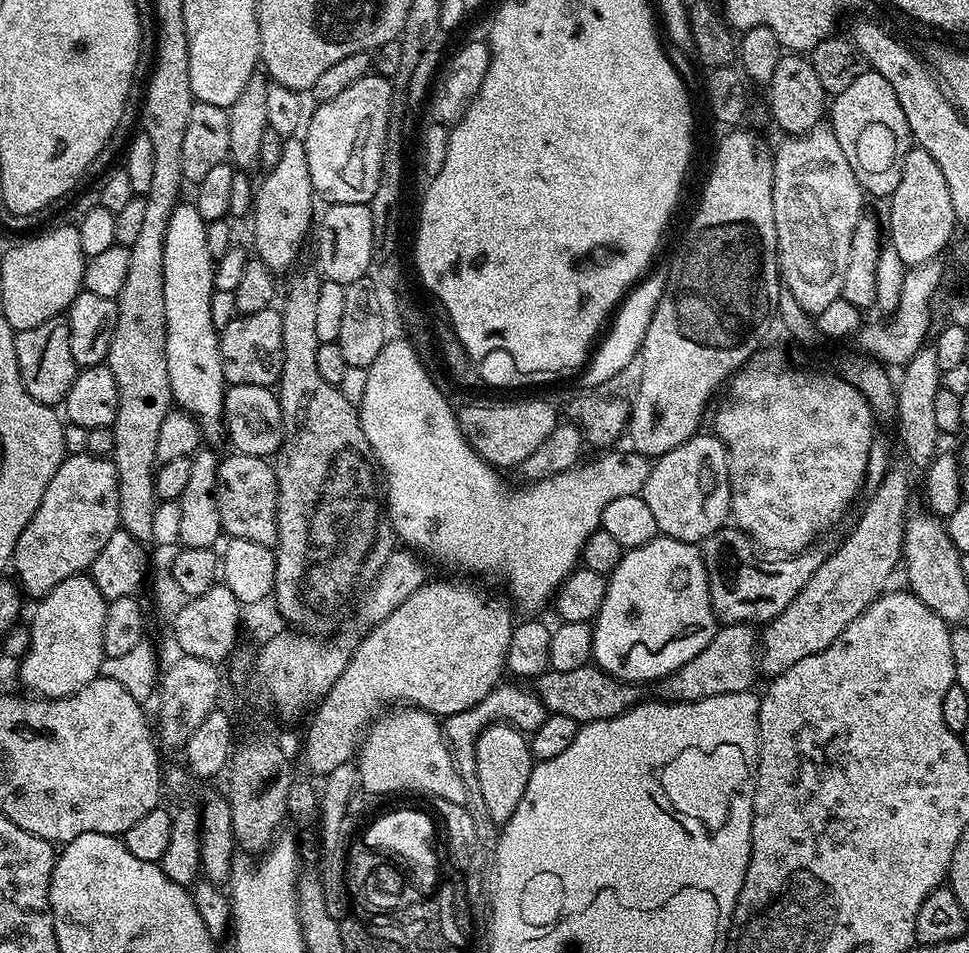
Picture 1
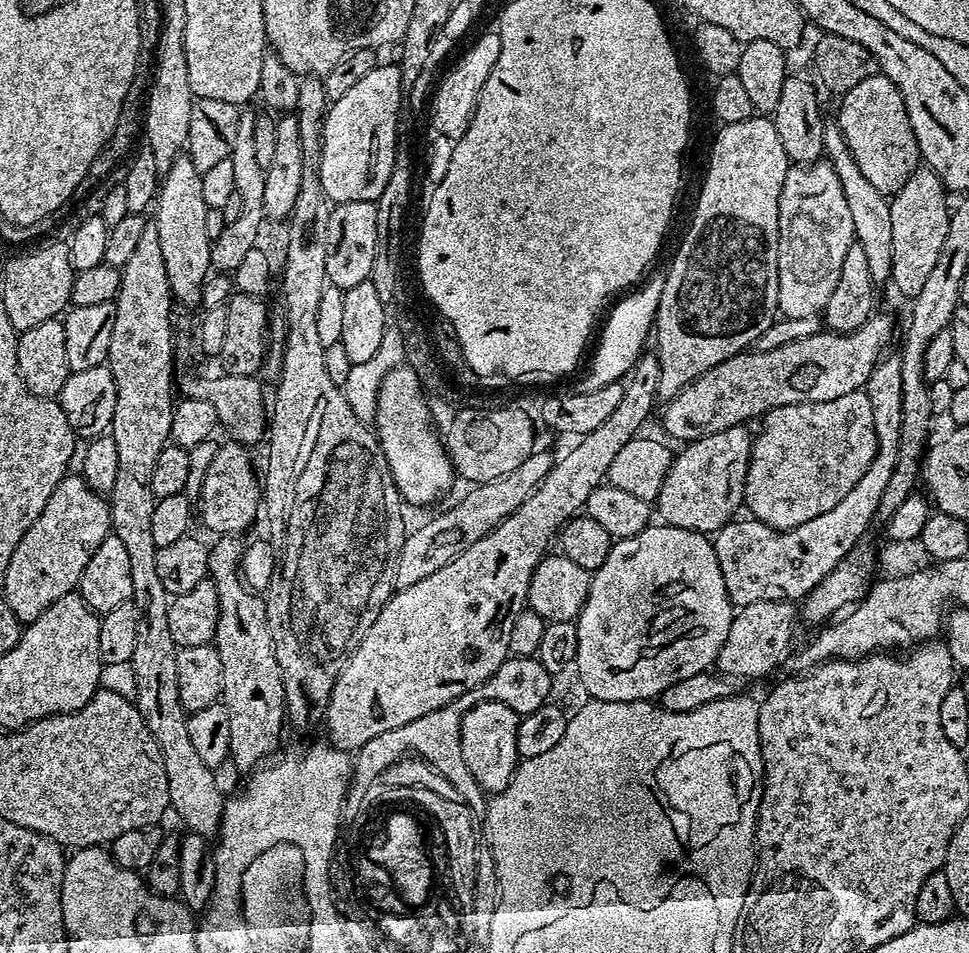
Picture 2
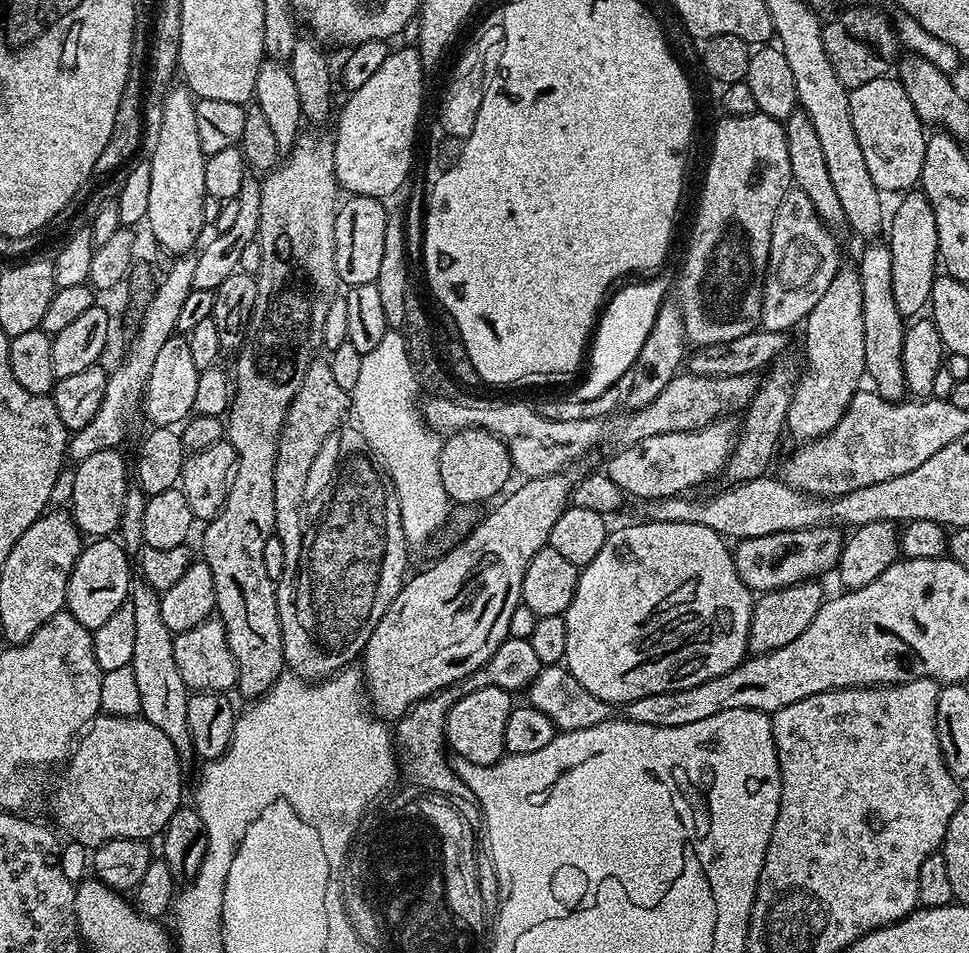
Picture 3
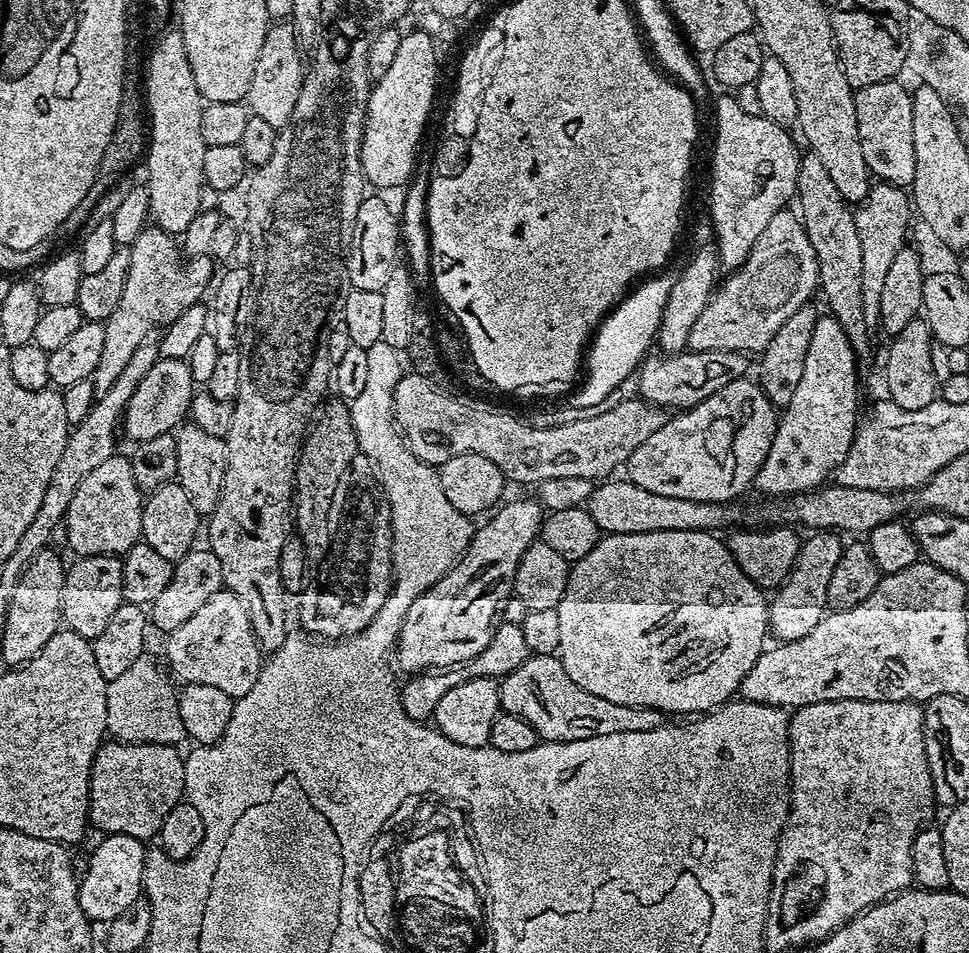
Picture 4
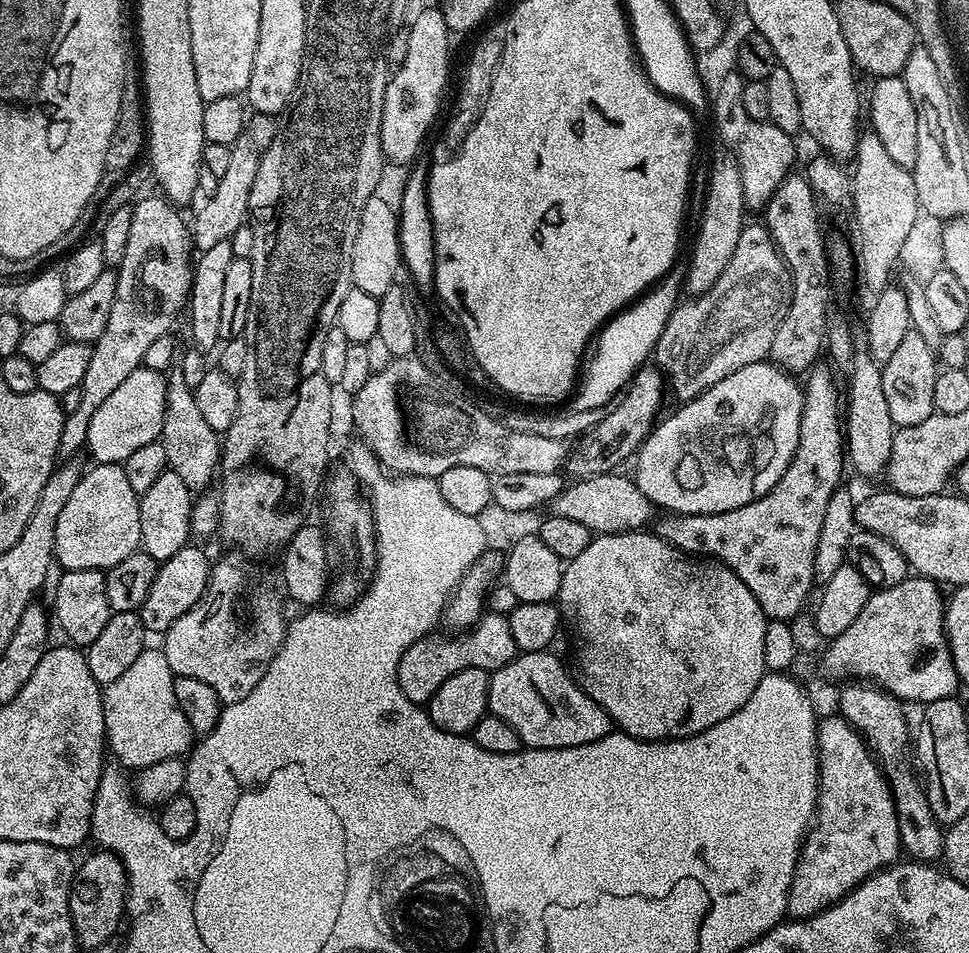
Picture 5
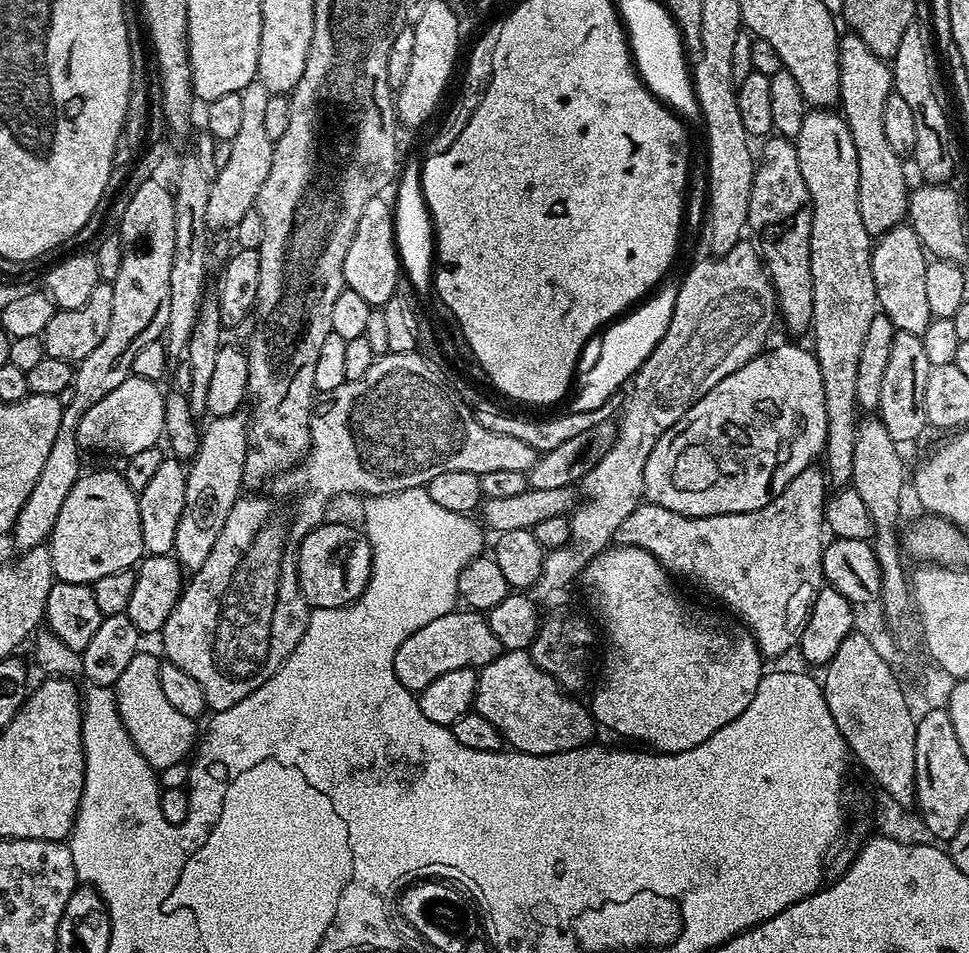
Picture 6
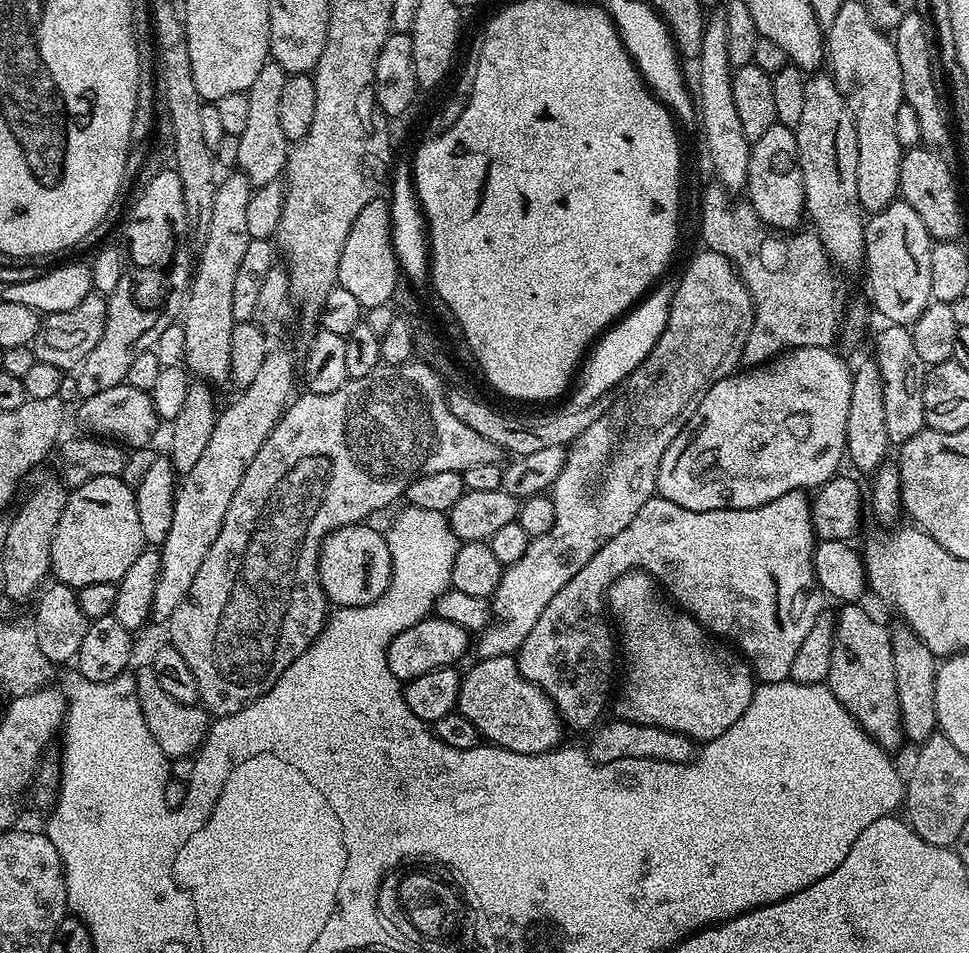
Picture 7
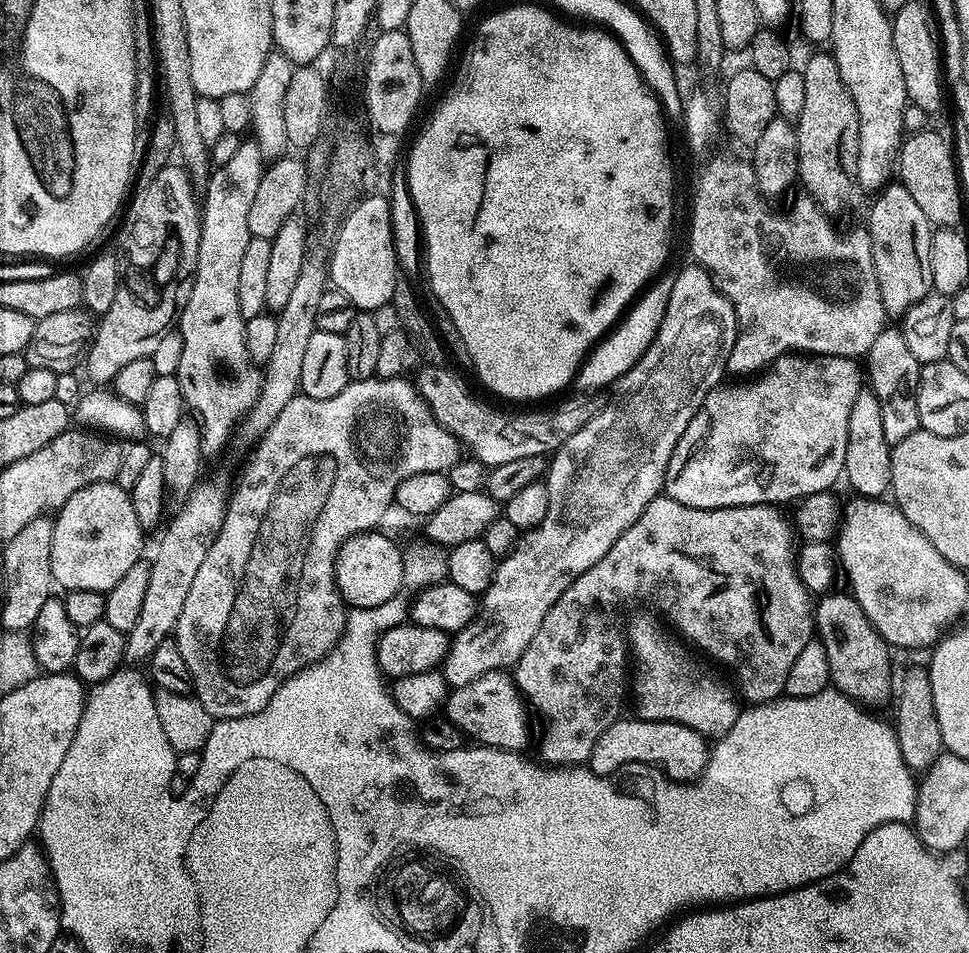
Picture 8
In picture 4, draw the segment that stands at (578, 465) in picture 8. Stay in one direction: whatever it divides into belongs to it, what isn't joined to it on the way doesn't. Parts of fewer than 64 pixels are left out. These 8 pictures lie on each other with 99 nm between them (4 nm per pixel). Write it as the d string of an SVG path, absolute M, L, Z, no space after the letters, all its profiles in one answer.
M785 210L776 212L774 218L770 218L766 230L758 234L758 242L750 250L746 262L741 268L735 269L728 281L721 283L715 289L714 295L708 301L706 310L698 314L698 322L694 322L694 330L690 330L688 348L703 350L706 348L735 348L737 350L749 350L756 348L762 350L778 334L782 322L794 314L794 310L805 307L812 295L817 295L820 283L820 271L818 270L818 258L814 252L814 246L810 244L810 238L806 234L803 222L795 211Z

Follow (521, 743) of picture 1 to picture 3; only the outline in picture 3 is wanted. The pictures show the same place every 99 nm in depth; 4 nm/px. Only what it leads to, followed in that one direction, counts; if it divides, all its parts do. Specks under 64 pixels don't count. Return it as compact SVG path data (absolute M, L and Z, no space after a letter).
M486 686L482 690L474 690L474 694L466 694L466 698L458 698L454 706L450 706L450 714L444 723L444 738L449 749L457 753L459 759L475 764L497 764L504 751L504 731L506 718L514 707L513 693L502 690L498 686Z

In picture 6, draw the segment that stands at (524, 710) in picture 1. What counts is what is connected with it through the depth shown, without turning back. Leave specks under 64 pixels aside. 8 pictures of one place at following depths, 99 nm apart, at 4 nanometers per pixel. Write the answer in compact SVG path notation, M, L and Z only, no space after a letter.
M453 610L442 614L442 618L434 618L434 622L426 622L422 630L414 630L414 634L398 646L398 654L394 654L394 674L398 674L398 682L402 682L406 690L418 694L430 686L434 678L450 674L450 670L479 670L500 656L500 643L494 638L494 630L490 630L487 619L479 612L460 611Z

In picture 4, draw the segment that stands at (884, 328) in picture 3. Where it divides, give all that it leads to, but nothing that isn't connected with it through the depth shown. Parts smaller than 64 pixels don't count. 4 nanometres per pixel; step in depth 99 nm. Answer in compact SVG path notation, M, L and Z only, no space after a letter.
M876 182L863 204L854 212L858 242L862 242L862 314L869 330L880 328L880 303L882 290L886 286L886 273L894 263L894 258L898 258L898 254L906 248L904 238L906 242L910 234L908 208L910 212L910 196L903 187Z

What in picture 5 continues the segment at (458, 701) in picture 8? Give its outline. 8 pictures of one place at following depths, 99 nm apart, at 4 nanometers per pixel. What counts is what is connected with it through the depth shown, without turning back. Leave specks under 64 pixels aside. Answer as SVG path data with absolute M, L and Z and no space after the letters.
M555 651L520 652L515 660L491 673L488 681L488 712L514 726L521 745L528 748L573 748L598 742L614 725L608 715L568 677Z

